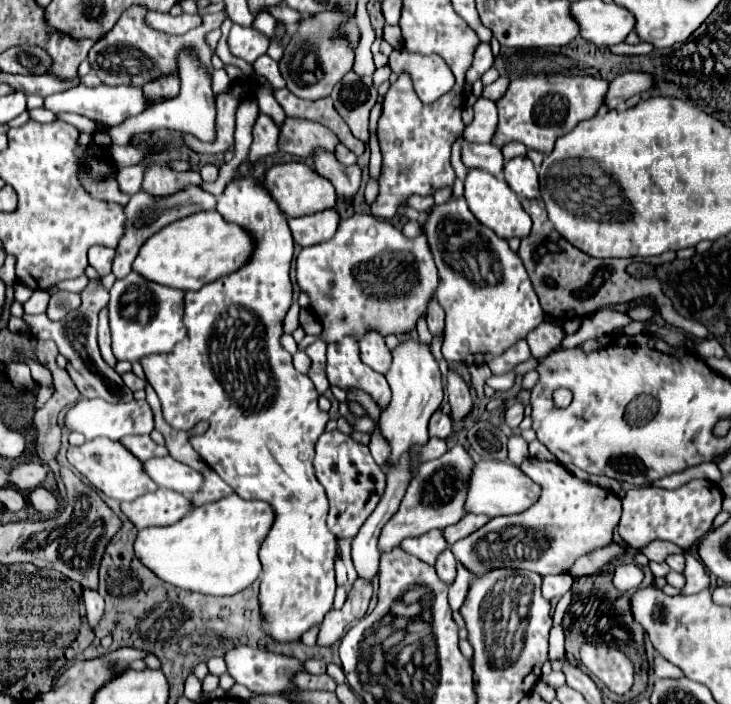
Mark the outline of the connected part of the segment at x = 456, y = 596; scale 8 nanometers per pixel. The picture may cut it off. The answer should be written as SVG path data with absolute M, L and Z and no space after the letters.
M457 564L457 574L449 586L448 602L453 611L459 611L467 595L472 575L462 564Z

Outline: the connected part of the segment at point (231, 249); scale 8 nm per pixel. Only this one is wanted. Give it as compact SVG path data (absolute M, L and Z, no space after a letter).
M216 210L196 212L196 216L176 220L156 232L156 236L150 236L140 248L140 256L136 256L134 270L164 286L200 290L220 276L228 276L236 268L242 268L252 256L252 242L254 238L248 230L226 222Z

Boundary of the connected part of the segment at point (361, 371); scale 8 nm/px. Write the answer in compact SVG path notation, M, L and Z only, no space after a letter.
M346 336L336 344L328 344L328 364L326 374L332 386L342 390L360 388L368 392L380 408L388 404L388 382L378 372L372 372L358 354L358 342Z

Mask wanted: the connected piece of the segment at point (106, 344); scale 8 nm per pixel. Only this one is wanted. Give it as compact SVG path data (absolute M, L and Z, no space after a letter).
M104 308L98 315L98 345L102 358L110 366L116 366L116 360L111 349L111 332L108 328L108 310Z

